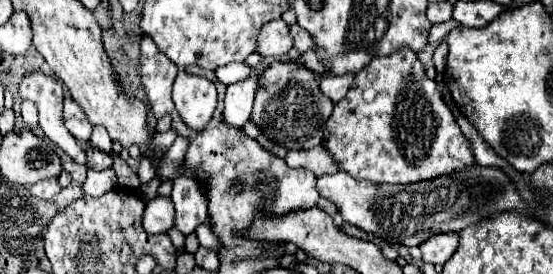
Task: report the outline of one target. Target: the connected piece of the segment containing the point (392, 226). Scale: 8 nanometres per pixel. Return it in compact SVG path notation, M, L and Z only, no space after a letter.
M473 165L459 175L445 175L441 179L413 185L357 181L347 171L339 171L335 175L317 177L317 191L321 197L327 197L339 207L339 213L347 223L363 229L365 233L383 237L389 243L401 243L407 247L421 245L437 233L461 231L499 211L525 211L525 203L511 179L497 167L481 165Z

